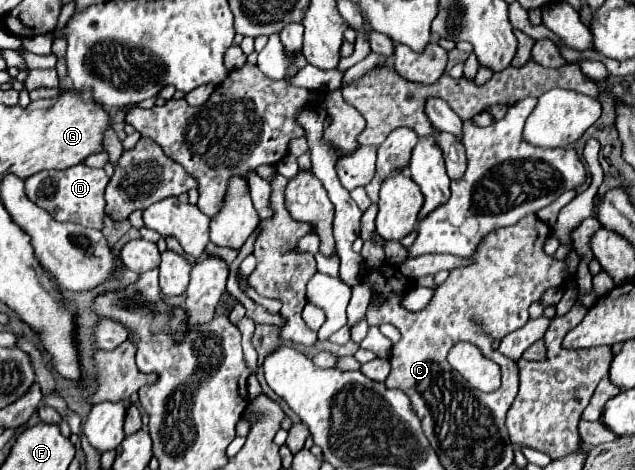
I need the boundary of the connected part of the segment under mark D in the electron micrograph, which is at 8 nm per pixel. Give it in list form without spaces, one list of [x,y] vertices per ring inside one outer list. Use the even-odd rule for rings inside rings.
[[[79,163],[79,165],[67,167],[63,171],[47,169],[47,171],[39,171],[31,177],[27,177],[25,179],[25,193],[35,205],[49,211],[51,217],[57,221],[71,221],[81,227],[103,229],[107,183],[109,183],[109,177],[105,175],[103,169],[93,169],[85,163]]]

